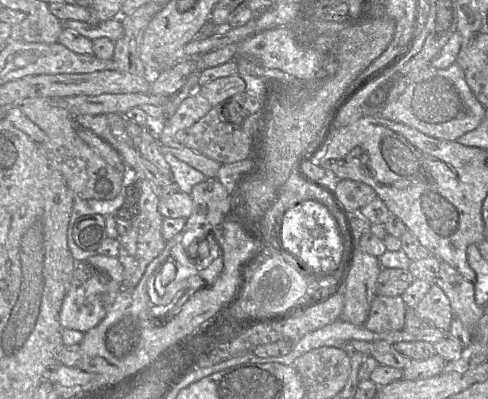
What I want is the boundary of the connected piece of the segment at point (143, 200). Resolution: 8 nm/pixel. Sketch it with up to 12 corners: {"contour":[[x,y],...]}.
{"contour":[[136,177],[139,213],[118,238],[121,289],[135,288],[166,246],[160,198]]}

